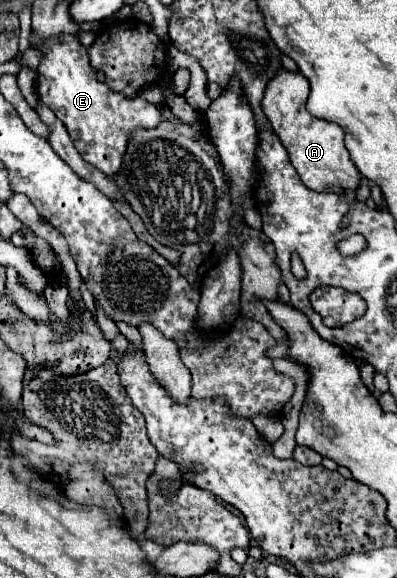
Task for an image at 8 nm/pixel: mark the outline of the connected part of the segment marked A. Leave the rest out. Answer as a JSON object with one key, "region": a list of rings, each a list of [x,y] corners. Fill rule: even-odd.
{"region":[[[280,70],[278,76],[270,80],[262,98],[262,108],[272,124],[272,130],[288,150],[290,162],[306,188],[338,194],[346,194],[346,190],[358,190],[362,176],[344,146],[344,130],[338,124],[314,118],[306,110],[306,82],[308,80],[300,72],[288,70]]]}

